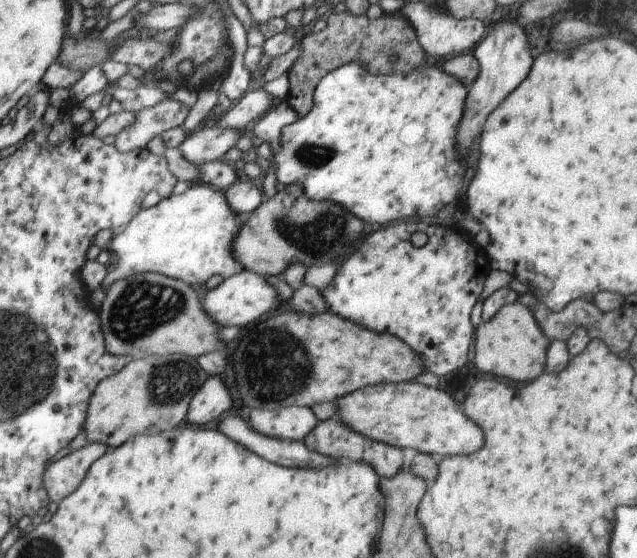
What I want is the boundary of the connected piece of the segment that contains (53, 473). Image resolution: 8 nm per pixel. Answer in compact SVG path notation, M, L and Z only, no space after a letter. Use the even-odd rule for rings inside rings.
M88 442L83 448L52 462L44 472L44 486L53 506L73 494L91 465L108 451L109 447L103 442Z

